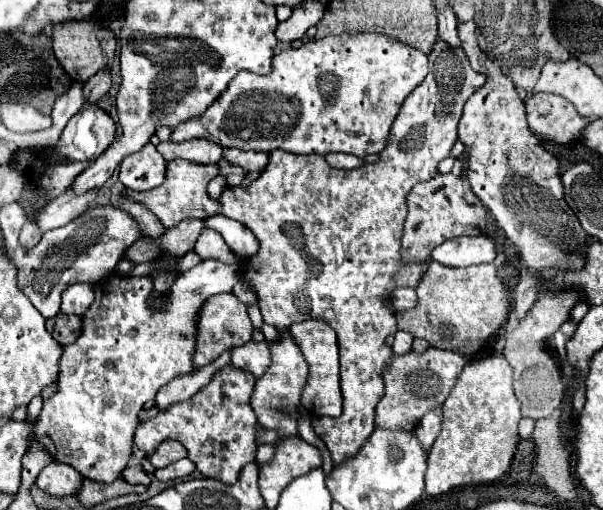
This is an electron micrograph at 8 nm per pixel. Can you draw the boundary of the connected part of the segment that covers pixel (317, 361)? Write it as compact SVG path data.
M309 319L303 323L295 323L291 329L295 343L301 347L307 363L309 363L309 379L303 389L303 407L313 415L341 415L341 389L339 389L339 349L337 349L337 335L335 331L321 319Z

